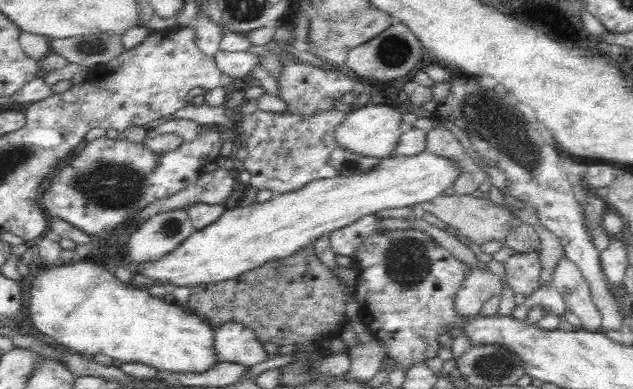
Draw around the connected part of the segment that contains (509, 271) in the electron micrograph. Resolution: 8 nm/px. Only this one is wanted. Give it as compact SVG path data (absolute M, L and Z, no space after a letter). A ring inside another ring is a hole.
M537 251L515 253L504 263L509 286L514 294L523 294L526 300L540 287L541 263Z

